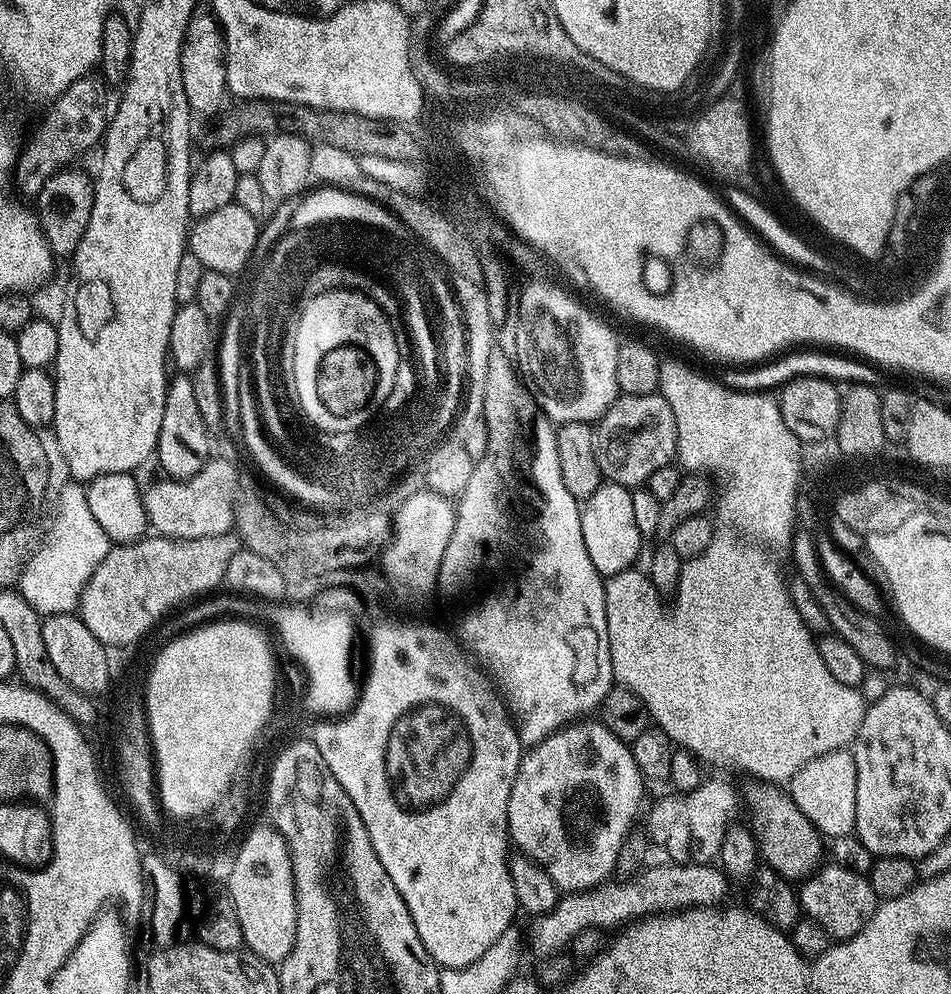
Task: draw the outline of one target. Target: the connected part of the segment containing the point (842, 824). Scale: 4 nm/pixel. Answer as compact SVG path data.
M849 749L819 755L795 773L788 782L791 800L810 819L814 827L826 838L849 836L855 831L855 791L857 771Z

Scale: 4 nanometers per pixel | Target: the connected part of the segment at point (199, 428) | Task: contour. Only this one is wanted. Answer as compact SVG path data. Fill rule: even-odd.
M173 375L168 381L166 406L162 410L162 430L158 434L154 453L155 459L160 459L160 468L164 471L161 473L173 480L189 480L198 474L198 470L202 470L202 466L210 459L208 436L210 429L203 424L201 411L198 410L191 375Z

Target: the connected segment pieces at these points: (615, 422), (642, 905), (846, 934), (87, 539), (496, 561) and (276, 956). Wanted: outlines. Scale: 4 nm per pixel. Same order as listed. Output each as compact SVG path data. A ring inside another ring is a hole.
M656 392L617 396L611 410L595 425L596 453L600 475L605 481L630 489L647 485L654 470L673 463L676 456L678 430L670 402Z
M667 863L645 867L639 874L622 879L621 884L605 882L588 892L561 895L552 912L537 915L531 921L532 929L526 932L527 947L532 947L536 958L558 956L575 936L591 928L616 930L646 916L682 912L685 908L710 908L723 901L720 899L727 894L730 881L719 867L712 864Z
M828 862L816 869L816 873L803 881L798 888L803 915L812 920L829 938L836 942L848 940L870 922L876 912L878 901L867 876L860 876L854 870Z
M80 482L67 483L61 486L60 493L56 496L56 517L53 518L52 525L44 536L45 544L41 543L28 557L18 581L20 595L26 598L26 602L30 602L30 606L34 606L34 610L39 612L41 617L75 613L79 609L80 595L86 582L90 582L94 570L98 570L98 562L102 562L102 558L106 558L106 554L114 547L112 539L94 520L93 511L87 502L85 485Z
M499 354L493 355L489 362L482 419L483 427L486 426L484 428L488 436L488 445L476 461L476 469L474 474L470 474L470 482L466 482L464 491L459 493L458 503L455 505L454 532L450 534L450 540L446 542L446 552L442 554L438 592L441 597L444 595L448 599L448 604L452 607L452 620L456 623L455 635L459 643L487 669L491 679L498 685L516 725L521 745L529 749L545 740L546 737L559 732L560 729L567 728L569 724L595 713L604 703L608 691L613 688L614 677L610 662L610 638L606 626L606 594L604 593L606 580L598 570L594 570L594 562L590 562L590 554L586 554L586 542L582 540L582 522L580 521L581 505L574 498L574 494L566 490L566 482L562 478L560 443L556 440L558 428L544 413L537 397L527 387L524 389L520 385L521 377L514 364L513 368L511 362Z
M271 826L256 828L240 844L232 873L227 873L226 891L234 898L238 922L242 922L243 947L276 966L290 954L298 934L296 883L292 855L282 833Z

